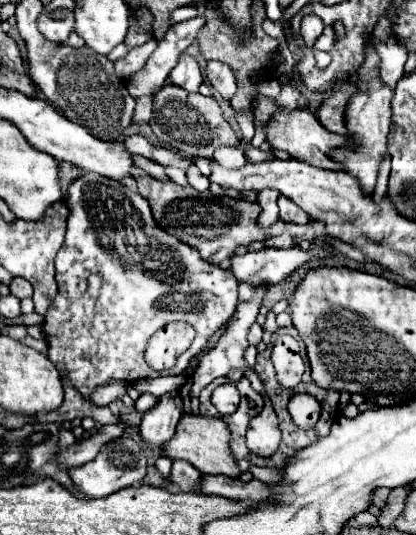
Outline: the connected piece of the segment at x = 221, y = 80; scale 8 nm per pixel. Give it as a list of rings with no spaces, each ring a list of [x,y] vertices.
[[[210,60],[206,64],[206,78],[212,84],[212,88],[222,94],[222,98],[230,100],[230,96],[236,94],[236,76],[224,62]]]

